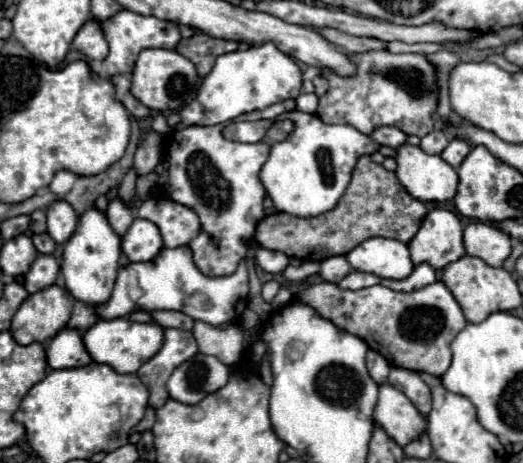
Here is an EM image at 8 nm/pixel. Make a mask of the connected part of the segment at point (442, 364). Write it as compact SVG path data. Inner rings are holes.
M321 282L301 290L297 298L315 308L335 326L363 338L371 350L383 354L391 364L433 376L443 376L447 372L451 364L449 344L467 324L461 306L443 282L433 282L413 292L395 292L381 284L363 290L343 290L337 284Z

